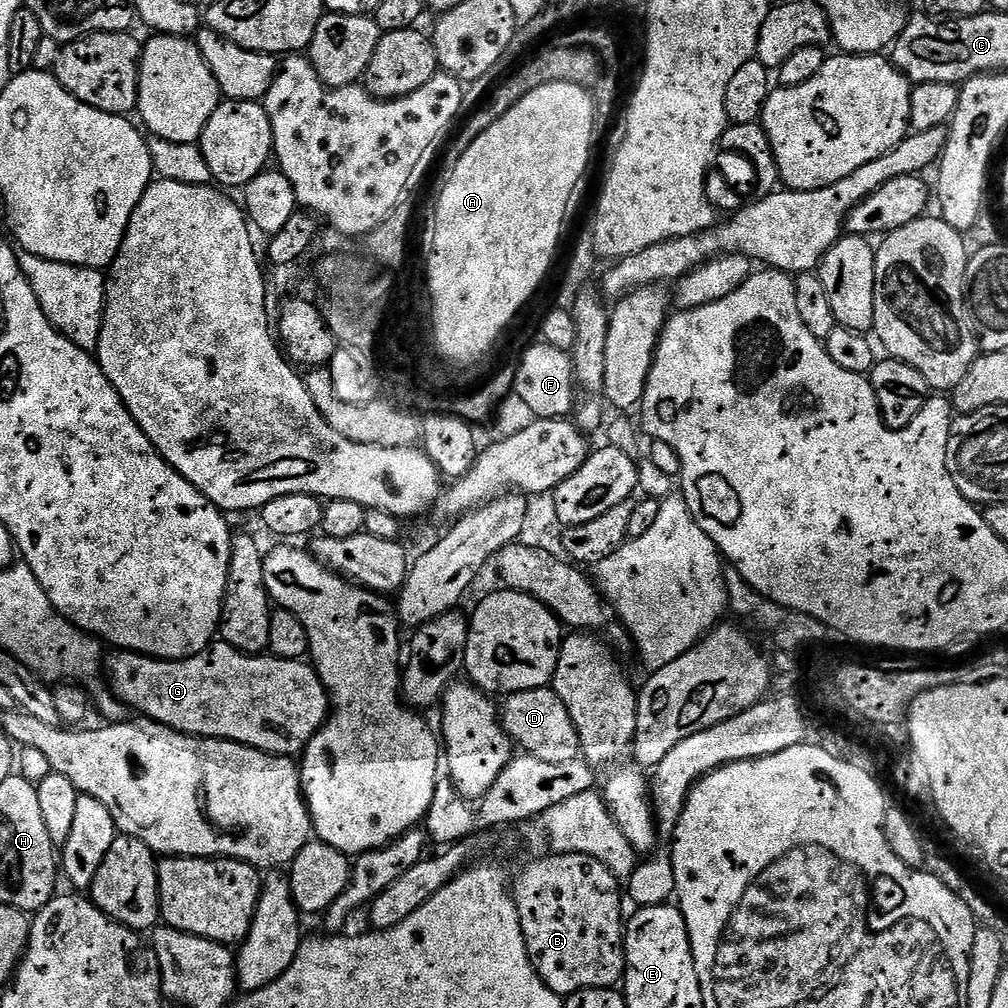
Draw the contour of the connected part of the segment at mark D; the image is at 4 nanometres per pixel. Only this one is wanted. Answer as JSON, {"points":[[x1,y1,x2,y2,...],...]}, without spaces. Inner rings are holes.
{"points":[[551,687,511,693,502,704,505,734,521,753,542,758,542,762,570,762,580,756,578,730,570,718,570,710,562,706,562,698]]}

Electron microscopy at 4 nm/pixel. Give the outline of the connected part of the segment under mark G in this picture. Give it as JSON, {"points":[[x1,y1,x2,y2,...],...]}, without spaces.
{"points":[[214,640,198,654,190,656,185,660,159,660,156,657,142,656,136,652,126,652,123,650,113,651,104,660,104,678,107,678,107,687,111,690,115,698,129,709,136,709,139,715,145,716,149,720,157,721,166,725,176,732,184,732,192,736,202,736,205,739,222,739,234,741,237,744,244,744,250,748,256,748,260,752,274,753,276,756,296,756,299,755,305,746,312,740,317,730,325,723,330,711,330,697,325,690,324,683,321,682,315,667,307,661,278,659,271,654,261,654,259,656,246,655,237,648,230,646,221,640]]}

